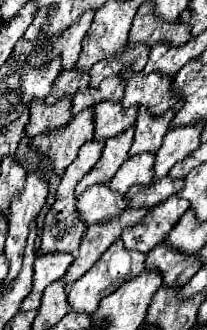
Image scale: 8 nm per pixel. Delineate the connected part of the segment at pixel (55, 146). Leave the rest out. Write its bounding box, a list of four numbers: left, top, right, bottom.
[32,106,94,174]

